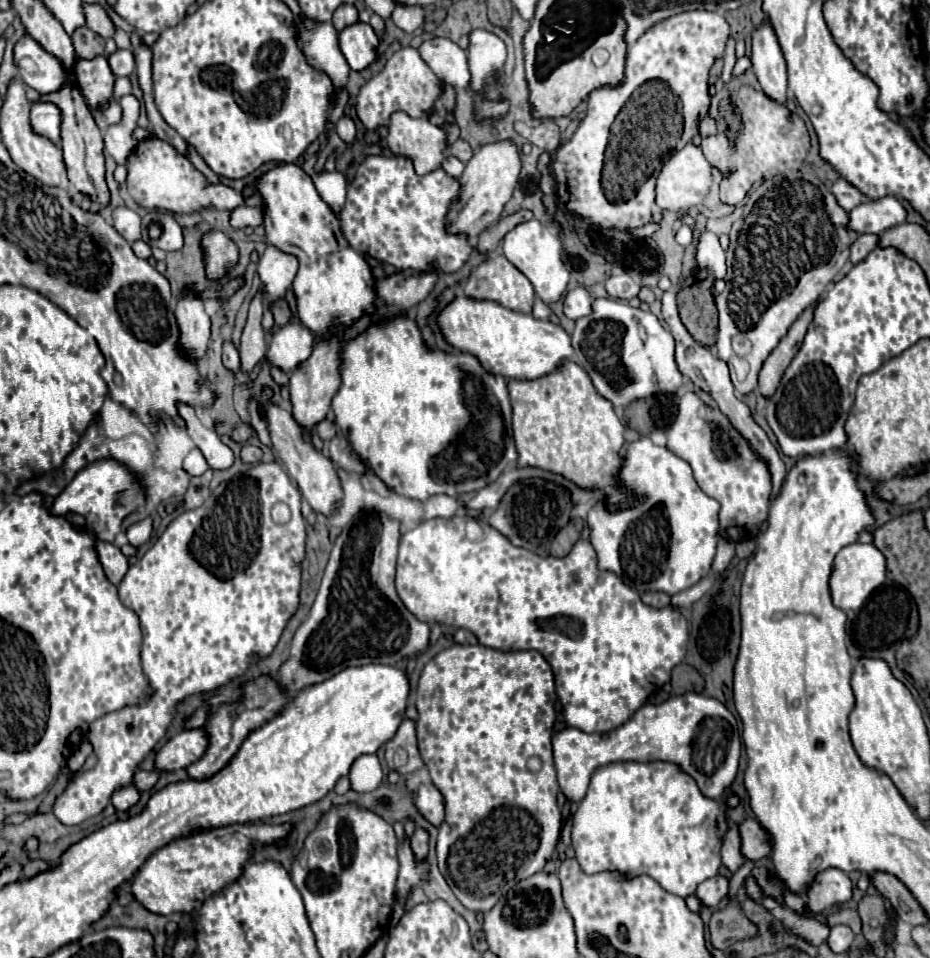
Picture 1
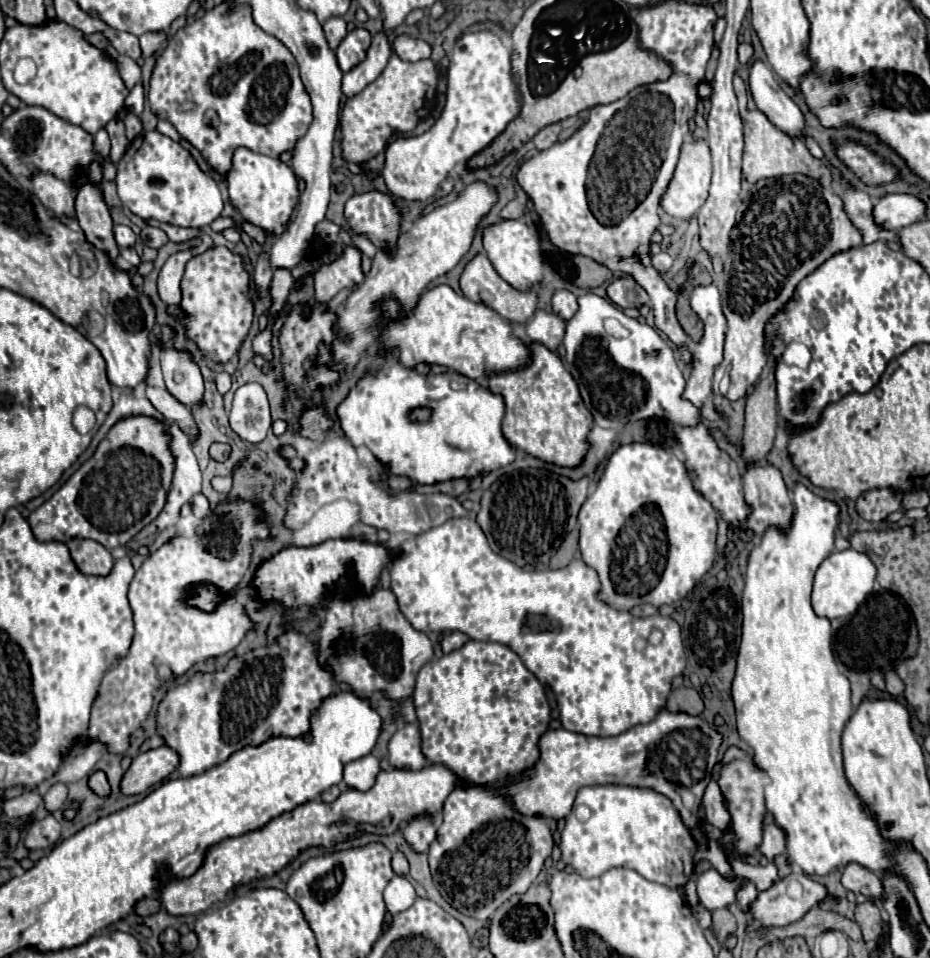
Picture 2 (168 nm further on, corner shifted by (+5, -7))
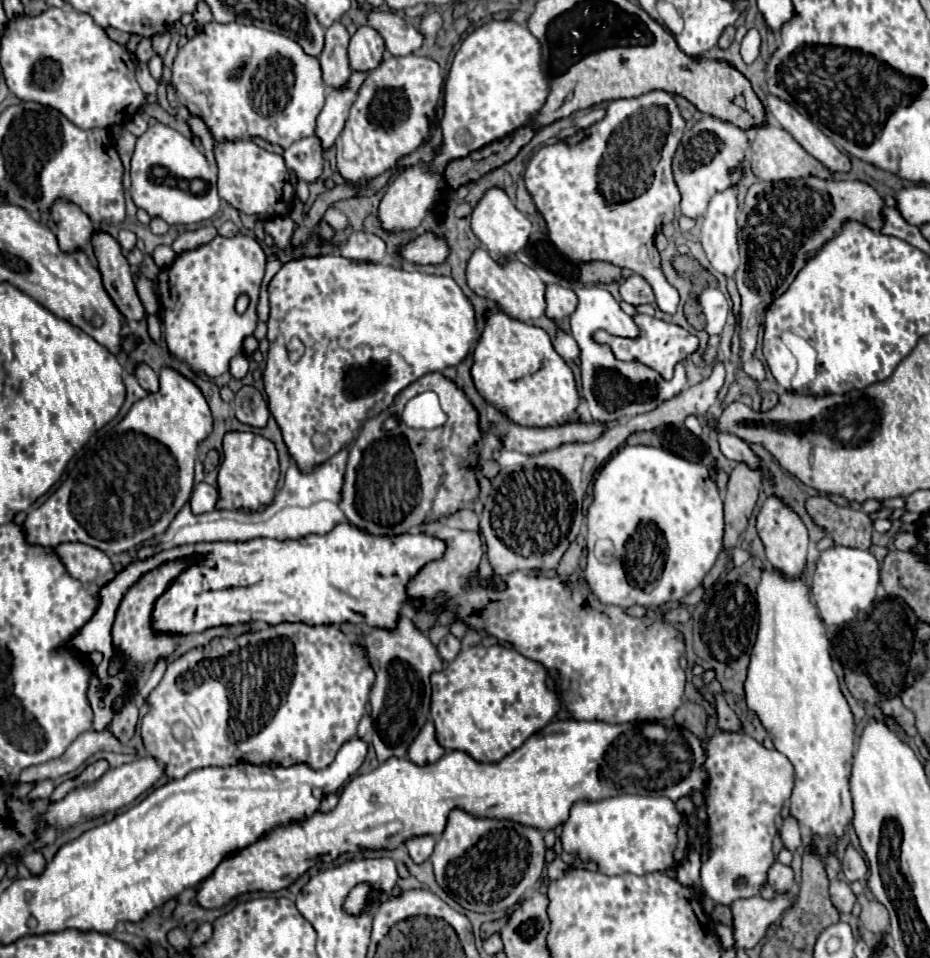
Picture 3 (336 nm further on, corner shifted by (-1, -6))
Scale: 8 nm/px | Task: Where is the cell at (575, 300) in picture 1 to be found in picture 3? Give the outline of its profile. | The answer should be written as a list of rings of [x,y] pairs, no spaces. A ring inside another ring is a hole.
[[[546,284],[546,316],[550,320],[562,320],[576,310],[578,298],[572,288],[560,284]]]

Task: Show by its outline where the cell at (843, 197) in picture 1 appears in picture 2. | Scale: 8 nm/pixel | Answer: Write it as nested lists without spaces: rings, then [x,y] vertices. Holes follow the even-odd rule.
[[[846,189],[842,195],[844,211],[850,217],[852,225],[862,233],[864,245],[870,245],[874,241],[898,241],[894,231],[886,231],[878,227],[872,219],[872,199],[856,189]]]

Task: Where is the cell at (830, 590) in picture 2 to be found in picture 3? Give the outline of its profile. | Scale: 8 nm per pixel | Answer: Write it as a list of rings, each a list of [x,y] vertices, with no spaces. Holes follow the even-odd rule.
[[[832,546],[820,552],[812,574],[812,598],[824,624],[838,626],[850,622],[860,610],[870,608],[876,598],[878,582],[878,562],[870,552],[846,546]]]

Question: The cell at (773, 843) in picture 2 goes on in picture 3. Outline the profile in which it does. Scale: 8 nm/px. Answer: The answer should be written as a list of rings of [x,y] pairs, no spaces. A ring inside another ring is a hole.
[[[788,816],[784,820],[784,824],[780,828],[780,836],[782,836],[784,846],[788,850],[792,850],[792,852],[802,844],[802,840],[800,840],[800,824],[798,824],[798,820],[794,816]]]

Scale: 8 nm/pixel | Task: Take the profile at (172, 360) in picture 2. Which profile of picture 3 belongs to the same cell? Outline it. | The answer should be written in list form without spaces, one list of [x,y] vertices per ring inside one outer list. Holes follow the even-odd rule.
[[[164,368],[160,372],[158,392],[138,400],[110,436],[104,436],[102,440],[98,438],[98,442],[86,450],[86,456],[82,454],[84,464],[80,464],[78,458],[60,488],[50,494],[50,498],[38,510],[28,512],[22,524],[28,544],[54,548],[64,542],[84,542],[106,554],[120,554],[162,534],[190,498],[198,444],[206,440],[210,432],[212,414],[198,386],[176,370]]]

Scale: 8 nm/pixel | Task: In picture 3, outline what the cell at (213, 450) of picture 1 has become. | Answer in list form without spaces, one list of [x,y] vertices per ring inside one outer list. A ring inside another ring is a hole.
[[[136,364],[134,376],[136,376],[136,380],[140,382],[140,386],[144,390],[148,390],[148,392],[156,392],[158,390],[158,376],[156,376],[156,372],[150,366]]]

